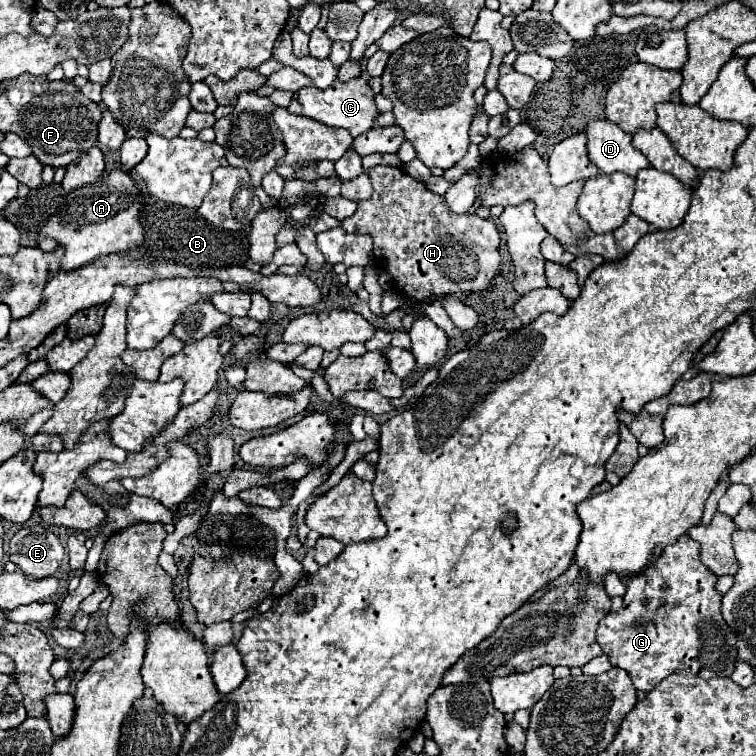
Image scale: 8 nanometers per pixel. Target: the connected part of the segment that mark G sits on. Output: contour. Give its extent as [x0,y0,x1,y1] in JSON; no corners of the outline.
[597,534,737,692]

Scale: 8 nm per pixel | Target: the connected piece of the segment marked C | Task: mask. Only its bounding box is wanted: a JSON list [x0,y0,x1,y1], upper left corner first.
[287,76,377,138]

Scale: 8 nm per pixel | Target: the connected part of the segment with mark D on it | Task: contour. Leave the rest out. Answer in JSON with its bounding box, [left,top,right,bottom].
[587,120,649,176]

